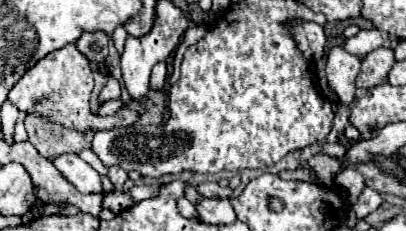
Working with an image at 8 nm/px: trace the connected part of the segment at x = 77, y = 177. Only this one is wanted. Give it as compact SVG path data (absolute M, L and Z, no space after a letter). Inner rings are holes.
M62 154L54 160L54 166L82 194L102 194L100 174L90 164L86 164L78 154Z

